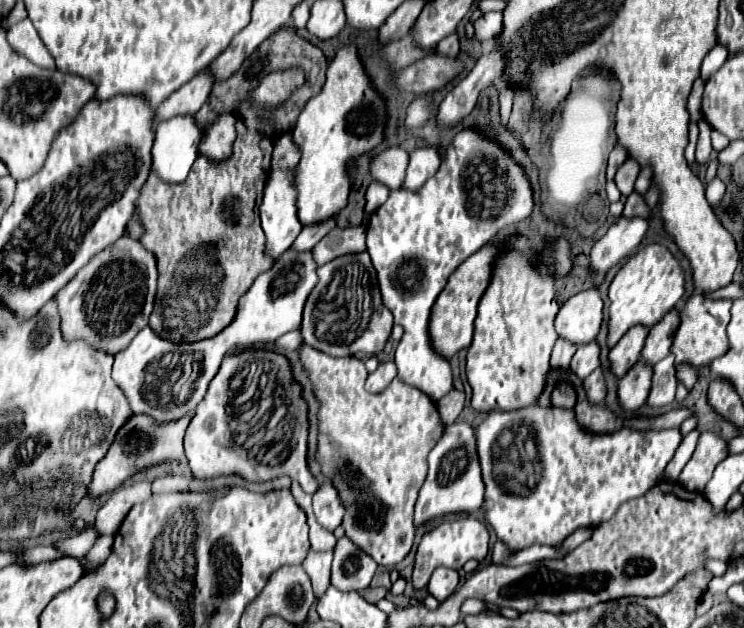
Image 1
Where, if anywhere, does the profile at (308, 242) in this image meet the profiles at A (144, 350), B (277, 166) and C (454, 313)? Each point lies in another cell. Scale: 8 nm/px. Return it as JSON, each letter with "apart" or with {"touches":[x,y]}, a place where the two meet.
{"A":{"touches":[299,251]},"B":{"touches":[295,238]},"C":"apart"}

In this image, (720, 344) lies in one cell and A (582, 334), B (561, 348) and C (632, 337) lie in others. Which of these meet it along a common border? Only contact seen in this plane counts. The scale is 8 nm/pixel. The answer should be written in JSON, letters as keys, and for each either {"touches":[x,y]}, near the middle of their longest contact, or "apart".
{"A":"apart","B":"apart","C":"apart"}

